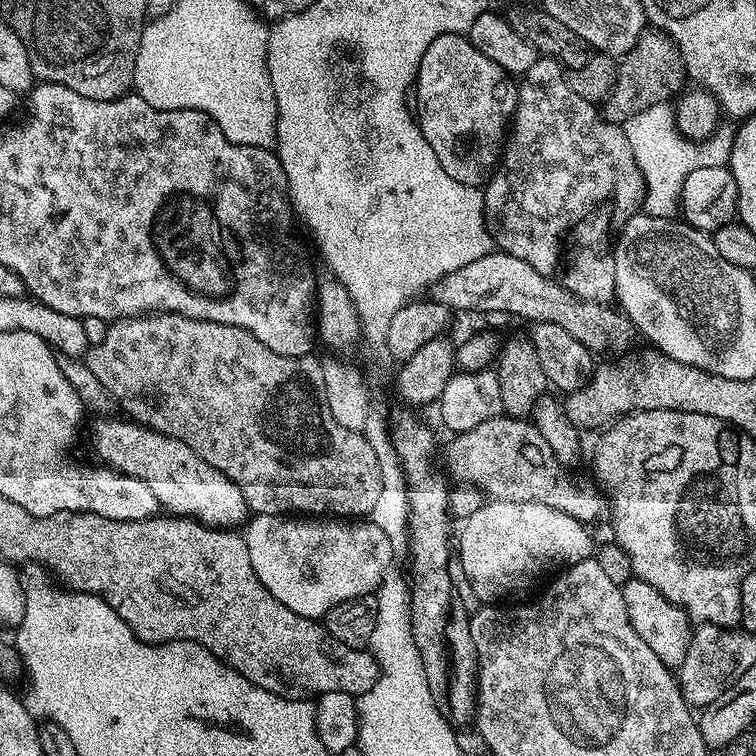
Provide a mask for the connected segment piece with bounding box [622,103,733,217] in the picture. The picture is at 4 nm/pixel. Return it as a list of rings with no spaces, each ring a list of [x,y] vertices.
[[[659,104],[636,114],[623,126],[635,164],[639,167],[645,181],[645,195],[642,208],[645,215],[652,217],[671,217],[678,208],[681,190],[686,178],[694,170],[721,168],[727,165],[732,152],[733,133],[726,128],[719,129],[715,135],[703,140],[699,145],[686,139],[676,127],[675,109],[669,104]]]

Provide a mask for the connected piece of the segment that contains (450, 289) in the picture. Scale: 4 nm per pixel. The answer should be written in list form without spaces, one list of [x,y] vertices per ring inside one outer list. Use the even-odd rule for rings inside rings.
[[[493,250],[482,258],[446,274],[431,285],[430,296],[438,304],[445,304],[456,312],[509,312],[521,316],[527,322],[550,322],[562,326],[562,330],[574,334],[589,352],[599,354],[607,348],[620,352],[632,344],[634,329],[627,316],[615,307],[594,300],[581,300],[575,291],[567,292],[552,281],[551,275],[534,270],[522,258],[514,258],[503,250]]]

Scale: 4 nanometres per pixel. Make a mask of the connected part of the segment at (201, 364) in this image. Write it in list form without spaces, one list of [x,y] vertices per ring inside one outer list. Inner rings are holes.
[[[162,312],[159,314],[145,314],[143,316],[125,316],[119,320],[111,321],[106,330],[106,338],[102,342],[91,345],[86,353],[86,363],[93,371],[94,377],[102,384],[113,401],[118,405],[125,417],[131,418],[137,424],[143,424],[146,428],[153,428],[156,432],[161,432],[167,436],[178,438],[198,454],[214,470],[226,474],[226,478],[233,481],[237,488],[243,490],[242,496],[256,514],[266,516],[281,515],[280,503],[300,504],[304,496],[300,493],[300,488],[309,488],[312,493],[308,496],[309,513],[316,514],[319,508],[325,508],[325,513],[335,514],[340,518],[368,518],[381,507],[380,495],[384,492],[384,476],[380,473],[380,460],[376,457],[376,452],[372,449],[372,444],[367,440],[367,435],[351,432],[338,422],[330,414],[330,406],[324,397],[324,378],[326,369],[315,360],[315,355],[307,356],[283,356],[274,354],[258,338],[254,338],[246,330],[226,326],[218,322],[206,322],[205,320],[191,320],[189,316],[179,316],[176,312]]]

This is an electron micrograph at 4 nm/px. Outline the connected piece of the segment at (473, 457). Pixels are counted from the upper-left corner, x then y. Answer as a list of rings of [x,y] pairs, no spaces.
[[[501,414],[482,422],[482,426],[474,426],[474,430],[453,435],[448,449],[444,452],[444,460],[448,463],[447,475],[453,476],[457,485],[476,487],[485,497],[493,501],[505,500],[506,502],[534,502],[542,506],[550,506],[562,514],[569,516],[581,524],[591,525],[591,520],[596,520],[606,512],[606,496],[595,483],[583,484],[571,476],[569,469],[561,465],[560,459],[546,446],[546,438],[538,434],[535,424],[524,418],[513,418]]]

